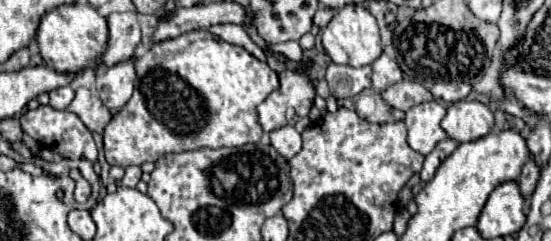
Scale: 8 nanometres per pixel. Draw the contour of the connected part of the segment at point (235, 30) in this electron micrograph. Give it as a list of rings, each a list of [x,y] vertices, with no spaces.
[[[226,23],[224,27],[210,27],[208,29],[212,35],[216,35],[216,37],[220,37],[222,41],[226,41],[226,43],[232,43],[232,45],[240,45],[240,47],[244,47],[248,53],[252,53],[256,59],[260,59],[260,61],[266,61],[266,53],[250,39],[250,35],[246,33],[246,29],[244,27],[240,27],[240,25],[232,25],[232,23]]]

